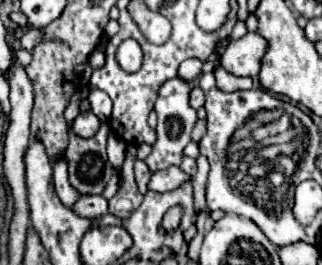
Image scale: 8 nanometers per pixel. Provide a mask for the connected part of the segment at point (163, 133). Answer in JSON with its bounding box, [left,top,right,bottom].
[146,76,198,172]

